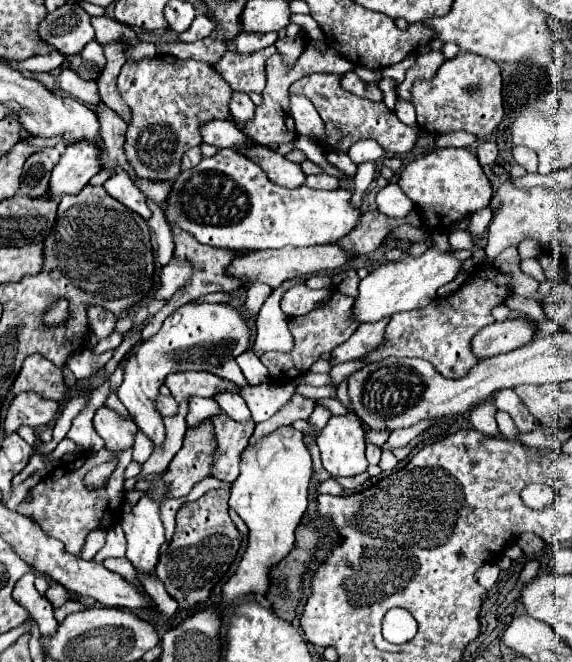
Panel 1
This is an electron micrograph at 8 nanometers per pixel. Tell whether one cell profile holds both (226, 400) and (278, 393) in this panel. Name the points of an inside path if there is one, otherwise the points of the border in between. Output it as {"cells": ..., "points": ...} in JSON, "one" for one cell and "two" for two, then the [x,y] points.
{"cells":"two","points":[[240,394],[240,396],[243,398],[243,400],[245,400],[246,404],[248,405],[248,408],[250,409],[251,417]]}

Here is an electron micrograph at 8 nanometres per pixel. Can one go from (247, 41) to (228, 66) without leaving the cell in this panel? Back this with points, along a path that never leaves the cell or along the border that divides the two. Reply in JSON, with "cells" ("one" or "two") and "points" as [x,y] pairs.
{"cells":"two","points":[[233,47],[236,50],[238,50],[238,52],[248,54],[262,51],[264,48],[267,47],[272,47]]}

